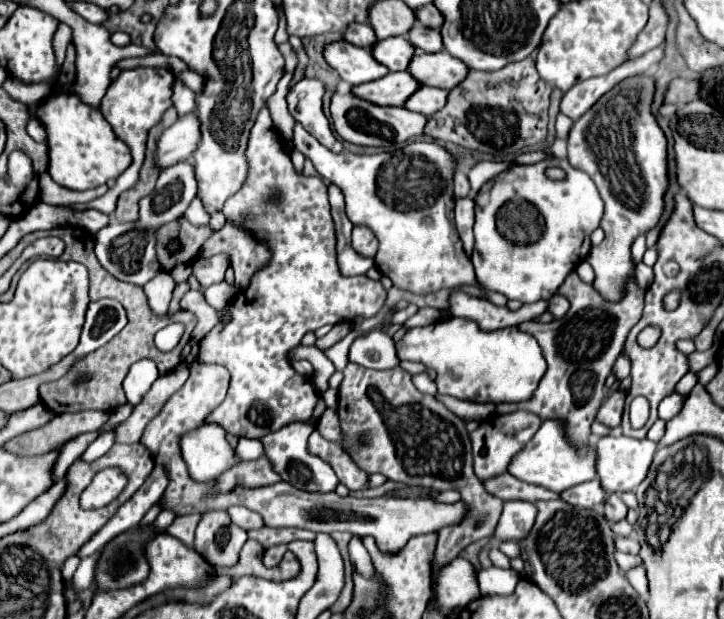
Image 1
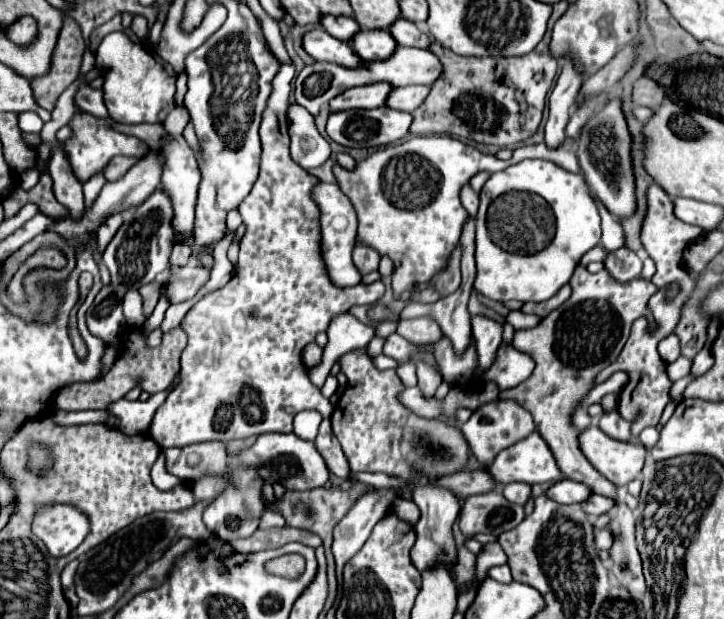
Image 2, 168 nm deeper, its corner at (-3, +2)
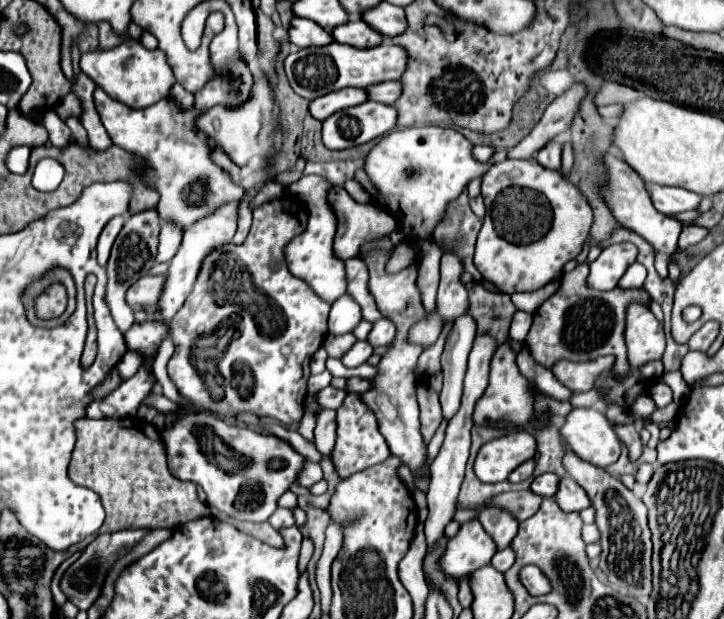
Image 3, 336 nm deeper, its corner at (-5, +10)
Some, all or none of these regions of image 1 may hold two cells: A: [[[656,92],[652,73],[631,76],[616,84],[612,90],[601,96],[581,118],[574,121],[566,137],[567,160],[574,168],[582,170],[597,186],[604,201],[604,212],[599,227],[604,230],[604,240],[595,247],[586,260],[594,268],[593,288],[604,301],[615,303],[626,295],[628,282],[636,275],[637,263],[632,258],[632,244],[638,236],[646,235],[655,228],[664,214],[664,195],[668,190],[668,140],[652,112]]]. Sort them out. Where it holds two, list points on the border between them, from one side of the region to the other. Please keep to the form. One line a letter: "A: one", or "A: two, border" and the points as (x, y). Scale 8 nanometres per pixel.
A: one

